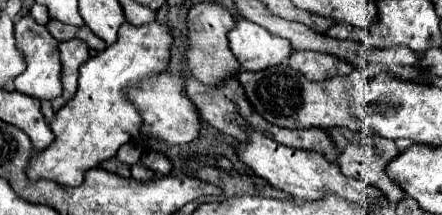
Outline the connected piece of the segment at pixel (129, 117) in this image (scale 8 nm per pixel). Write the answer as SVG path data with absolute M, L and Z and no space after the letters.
M158 21L142 27L124 23L118 31L118 41L106 47L102 53L90 57L80 67L76 95L56 113L54 121L50 123L56 139L28 167L28 175L32 179L48 177L60 185L76 187L82 183L88 169L114 157L124 143L140 135L142 117L136 105L128 101L128 93L124 89L142 83L150 75L166 71L172 43L168 33L170 29Z

